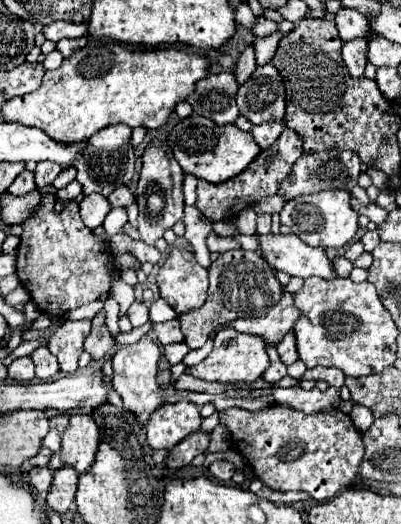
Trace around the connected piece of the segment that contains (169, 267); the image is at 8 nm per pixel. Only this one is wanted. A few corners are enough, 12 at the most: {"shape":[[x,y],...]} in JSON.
{"shape":[[171,249],[157,287],[175,313],[205,303],[207,269]]}

